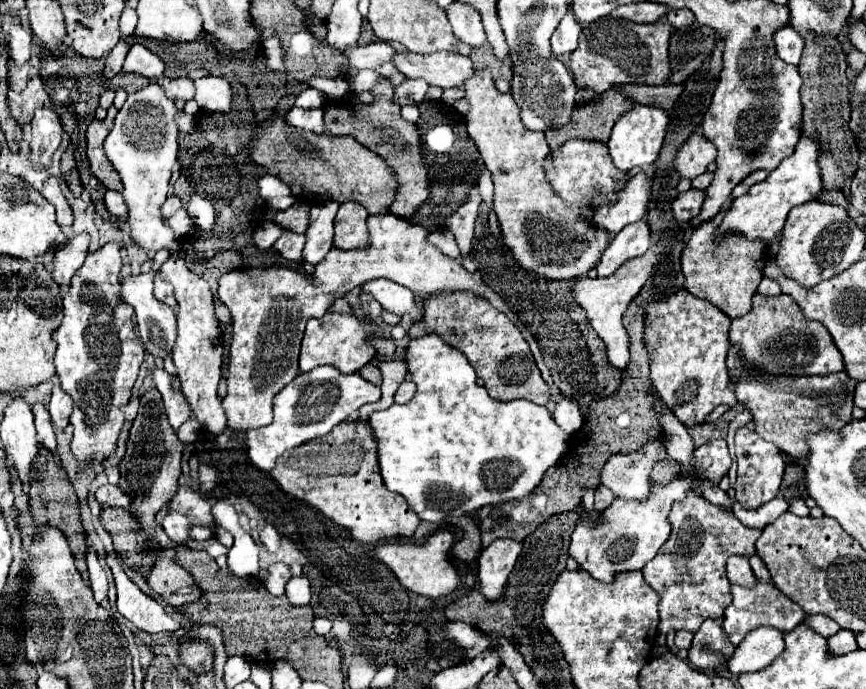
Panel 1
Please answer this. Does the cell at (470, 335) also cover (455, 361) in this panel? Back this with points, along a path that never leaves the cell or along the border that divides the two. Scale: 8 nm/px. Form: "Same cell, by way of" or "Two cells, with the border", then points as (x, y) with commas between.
Two cells, with the border (411, 338), (421, 337), (427, 332), (437, 333), (448, 345), (459, 349), (468, 358), (470, 365), (472, 365), (476, 372), (477, 378)

